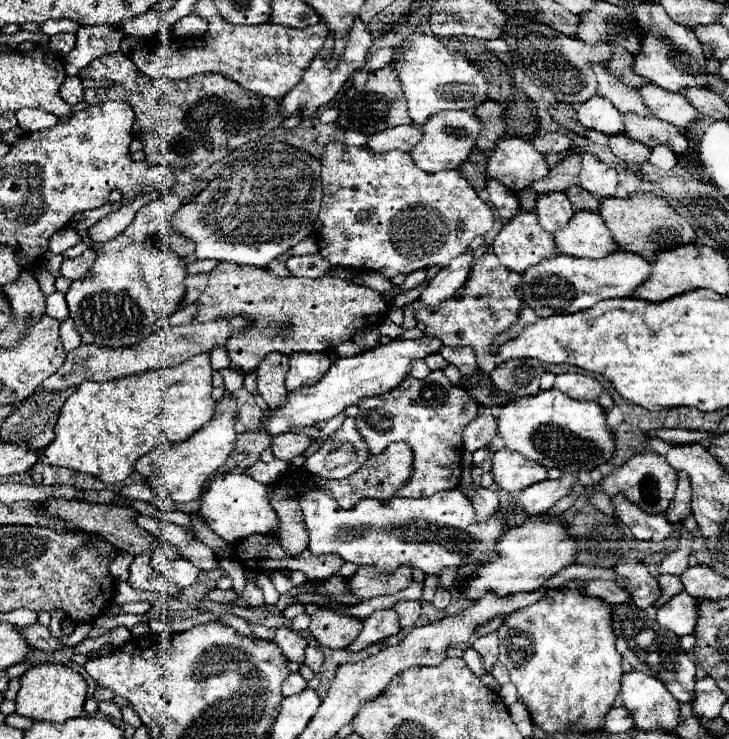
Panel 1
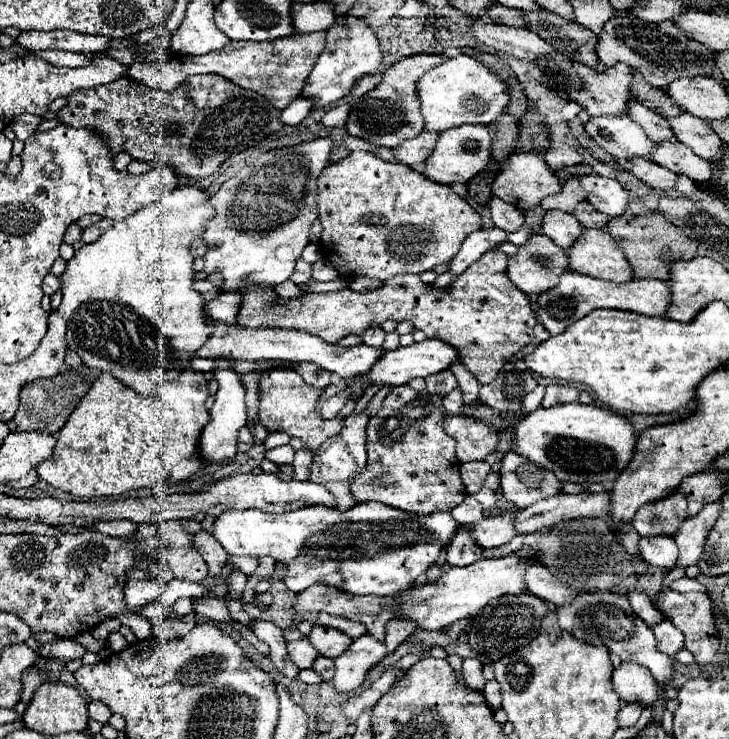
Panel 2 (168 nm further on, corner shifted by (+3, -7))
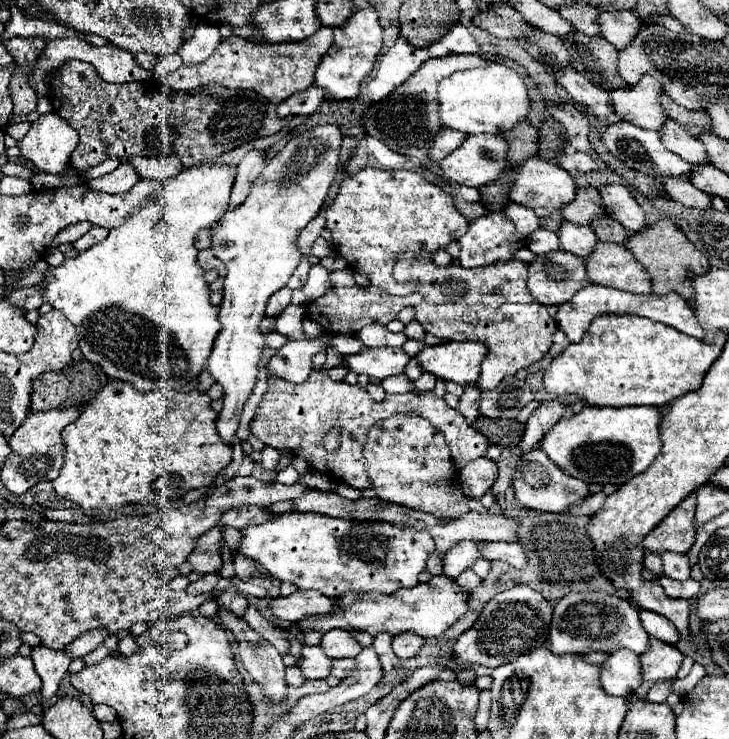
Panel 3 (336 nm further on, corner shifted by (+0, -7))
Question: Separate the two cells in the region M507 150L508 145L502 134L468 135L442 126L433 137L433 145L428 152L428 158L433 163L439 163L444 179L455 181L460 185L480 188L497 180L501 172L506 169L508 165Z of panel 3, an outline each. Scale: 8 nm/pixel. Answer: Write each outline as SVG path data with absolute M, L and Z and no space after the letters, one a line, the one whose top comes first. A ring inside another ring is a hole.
M442 126L433 137L433 145L428 152L429 160L433 163L439 163L445 156L457 149L464 139L465 133Z
M489 133L465 134L465 139L457 149L445 156L439 162L440 170L444 179L455 181L460 185L480 188L486 186L499 178L499 175L506 169L507 162L507 142L502 134L491 135Z

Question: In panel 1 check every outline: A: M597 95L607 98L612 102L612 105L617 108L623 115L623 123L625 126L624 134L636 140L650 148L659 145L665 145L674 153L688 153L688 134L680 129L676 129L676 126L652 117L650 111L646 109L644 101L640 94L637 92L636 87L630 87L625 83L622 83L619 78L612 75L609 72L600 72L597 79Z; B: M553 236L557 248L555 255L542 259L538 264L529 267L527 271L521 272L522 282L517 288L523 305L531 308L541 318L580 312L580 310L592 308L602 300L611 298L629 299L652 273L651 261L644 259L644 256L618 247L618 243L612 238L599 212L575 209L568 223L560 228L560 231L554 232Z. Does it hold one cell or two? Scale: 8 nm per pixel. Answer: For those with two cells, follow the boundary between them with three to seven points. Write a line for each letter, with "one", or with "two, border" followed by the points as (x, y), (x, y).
A: two, border (622, 114), (624, 112), (633, 112), (641, 116), (651, 115)
B: two, border (619, 247), (599, 258), (556, 253)

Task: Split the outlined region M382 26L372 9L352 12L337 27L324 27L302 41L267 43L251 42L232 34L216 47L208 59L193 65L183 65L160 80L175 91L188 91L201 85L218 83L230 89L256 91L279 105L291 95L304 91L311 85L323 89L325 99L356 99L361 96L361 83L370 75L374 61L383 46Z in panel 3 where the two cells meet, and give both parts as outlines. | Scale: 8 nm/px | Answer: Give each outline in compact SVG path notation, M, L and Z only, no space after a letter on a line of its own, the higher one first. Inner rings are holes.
M372 9L352 12L344 23L333 27L333 42L320 60L315 72L314 84L323 89L325 99L356 99L361 96L361 83L370 75L374 61L383 46L382 26L379 16Z
M320 26L314 35L302 41L283 43L251 42L232 34L231 37L220 40L212 55L202 63L182 64L177 71L168 73L160 80L175 91L188 91L209 83L218 83L230 89L256 91L277 106L287 101L291 95L314 84L316 68L332 42L333 28L324 26Z

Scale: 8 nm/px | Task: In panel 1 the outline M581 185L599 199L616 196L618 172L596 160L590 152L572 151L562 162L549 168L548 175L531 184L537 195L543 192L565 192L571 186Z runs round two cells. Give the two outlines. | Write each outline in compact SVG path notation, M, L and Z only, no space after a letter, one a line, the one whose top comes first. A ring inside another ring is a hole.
M579 152L581 157L581 169L579 172L580 185L599 199L607 199L606 196L616 196L618 186L618 172L604 162L596 160L590 152Z
M572 151L562 162L549 168L548 175L531 184L532 190L537 195L543 192L565 192L571 186L580 185L579 172L581 169L581 157L578 151Z

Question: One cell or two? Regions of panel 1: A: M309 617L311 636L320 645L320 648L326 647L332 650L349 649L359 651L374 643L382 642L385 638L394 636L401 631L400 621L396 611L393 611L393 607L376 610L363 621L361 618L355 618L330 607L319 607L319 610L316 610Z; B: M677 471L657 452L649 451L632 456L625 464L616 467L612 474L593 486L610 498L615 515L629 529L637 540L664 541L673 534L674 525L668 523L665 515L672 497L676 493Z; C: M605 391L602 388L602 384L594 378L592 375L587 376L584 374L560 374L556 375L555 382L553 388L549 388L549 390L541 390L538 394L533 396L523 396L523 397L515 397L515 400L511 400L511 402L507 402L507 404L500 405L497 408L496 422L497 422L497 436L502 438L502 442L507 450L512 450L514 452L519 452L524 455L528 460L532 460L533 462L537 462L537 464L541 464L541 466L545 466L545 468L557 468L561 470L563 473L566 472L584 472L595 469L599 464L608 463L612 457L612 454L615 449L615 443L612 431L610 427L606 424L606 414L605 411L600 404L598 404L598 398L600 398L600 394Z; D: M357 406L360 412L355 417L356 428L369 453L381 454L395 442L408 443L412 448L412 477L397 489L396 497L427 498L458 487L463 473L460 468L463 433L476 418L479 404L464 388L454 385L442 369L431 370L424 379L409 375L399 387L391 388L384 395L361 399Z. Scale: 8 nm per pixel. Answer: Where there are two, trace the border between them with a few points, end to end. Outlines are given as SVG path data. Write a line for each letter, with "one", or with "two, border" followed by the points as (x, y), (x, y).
A: two, border (363, 621), (362, 629), (349, 645), (349, 648)
B: two, border (608, 496), (620, 493), (650, 514), (664, 513)
C: two, border (553, 387), (576, 399), (596, 401)
D: one

